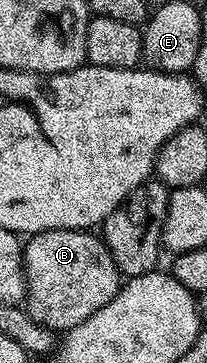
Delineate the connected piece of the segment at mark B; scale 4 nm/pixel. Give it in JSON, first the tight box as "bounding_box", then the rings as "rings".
{"bounding_box":[24,228,122,334],"rings":[[[59,228],[49,232],[37,232],[27,237],[24,249],[24,277],[28,283],[26,310],[34,322],[46,326],[51,332],[63,334],[74,326],[86,322],[90,314],[95,314],[118,294],[122,283],[122,274],[104,244],[95,231],[78,228]]]}

